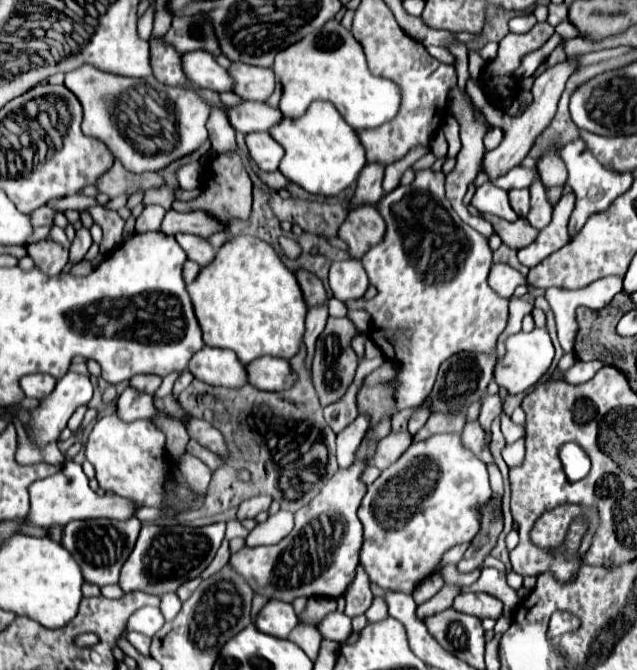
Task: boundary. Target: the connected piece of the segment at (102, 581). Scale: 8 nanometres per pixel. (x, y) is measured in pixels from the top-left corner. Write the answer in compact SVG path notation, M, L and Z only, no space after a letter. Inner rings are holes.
M135 517L125 519L125 521L117 521L117 519L71 521L69 525L63 527L61 545L75 557L75 561L79 563L79 567L83 571L85 581L103 587L103 585L119 581L123 561L127 561L127 557L131 555L139 529L141 529L141 523Z

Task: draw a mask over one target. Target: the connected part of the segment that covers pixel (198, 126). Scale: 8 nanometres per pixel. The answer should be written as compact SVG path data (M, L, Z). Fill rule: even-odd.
M81 65L65 75L65 87L75 93L83 105L83 133L101 139L111 149L113 157L119 157L123 167L131 173L159 171L167 163L193 153L207 139L207 103L195 93L165 87L153 77L131 79L99 71L95 65ZM139 89L143 93L141 103L137 103L141 105L141 115L127 117L129 105L119 103L125 99L125 95Z

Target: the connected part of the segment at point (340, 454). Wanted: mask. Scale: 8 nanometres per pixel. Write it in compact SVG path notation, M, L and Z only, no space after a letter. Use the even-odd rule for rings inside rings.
M361 413L349 427L343 429L343 433L337 435L337 461L341 469L347 469L355 463L357 449L361 445L365 431L369 429L369 423L371 423L369 415Z

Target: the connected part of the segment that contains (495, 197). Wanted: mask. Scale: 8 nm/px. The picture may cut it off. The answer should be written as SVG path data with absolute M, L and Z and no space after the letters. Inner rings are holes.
M483 183L481 187L477 187L471 205L477 211L489 213L489 209L497 209L497 215L507 219L507 221L517 221L517 213L511 209L509 199L507 199L507 191L491 185L491 183Z

